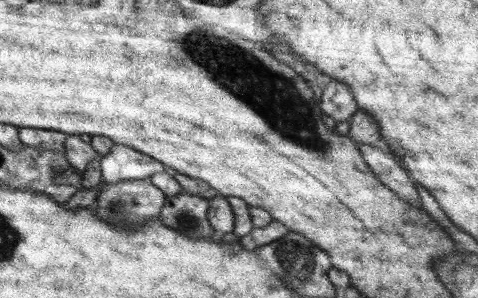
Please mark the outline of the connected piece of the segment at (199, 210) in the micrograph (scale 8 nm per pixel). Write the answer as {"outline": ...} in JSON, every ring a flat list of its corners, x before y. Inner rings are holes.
{"outline":[[195,195,166,196,165,205,161,207,161,222,191,238,216,238,218,232,207,219,209,204,210,200]]}

